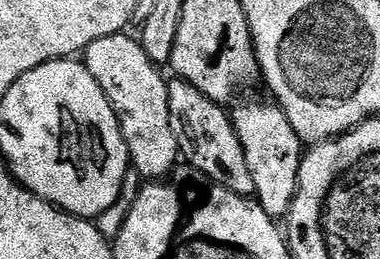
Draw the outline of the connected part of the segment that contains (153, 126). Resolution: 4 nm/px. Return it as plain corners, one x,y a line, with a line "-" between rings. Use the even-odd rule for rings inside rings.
121,32
97,39
85,50
85,64
121,118
134,172
148,173
151,179
163,179
181,157
177,135
171,126
169,81
163,78
164,70
145,55
142,44
127,36

